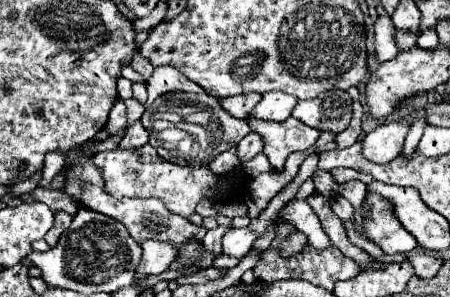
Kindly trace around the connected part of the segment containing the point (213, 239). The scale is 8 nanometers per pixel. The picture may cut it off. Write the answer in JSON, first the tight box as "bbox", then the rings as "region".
{"bbox":[203,226,229,256],"region":[[[217,226],[217,228],[209,230],[207,236],[205,236],[205,240],[203,240],[205,250],[213,252],[215,256],[219,256],[219,254],[221,254],[221,246],[219,246],[219,242],[221,242],[221,238],[223,238],[223,234],[225,234],[227,230],[229,230],[227,226]]]}

